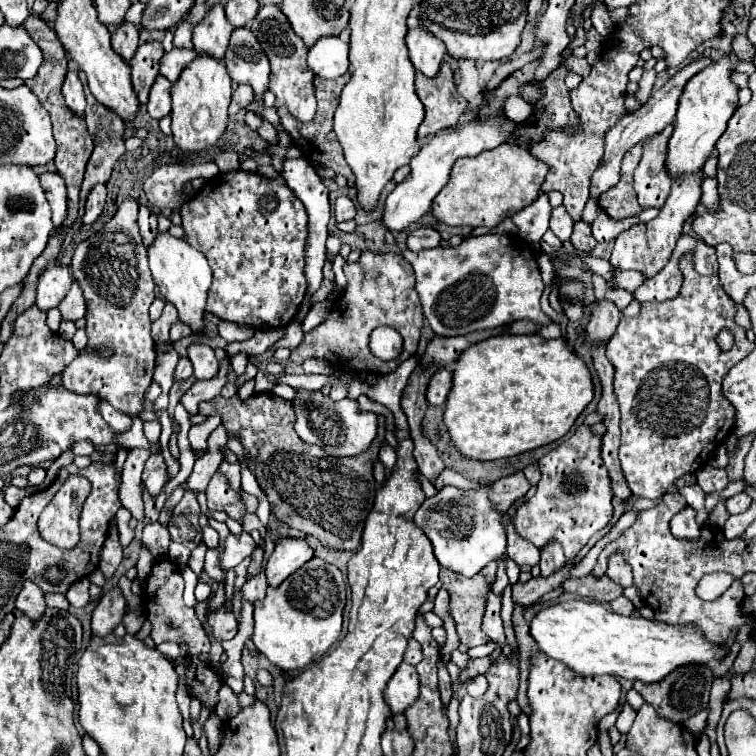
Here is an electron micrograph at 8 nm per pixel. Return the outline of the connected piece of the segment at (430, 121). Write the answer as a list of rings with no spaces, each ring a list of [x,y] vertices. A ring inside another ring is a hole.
[[[444,62],[436,78],[416,74],[416,94],[426,108],[426,118],[418,128],[418,138],[436,134],[438,130],[458,124],[460,116],[468,110],[468,102],[456,94],[454,70]]]

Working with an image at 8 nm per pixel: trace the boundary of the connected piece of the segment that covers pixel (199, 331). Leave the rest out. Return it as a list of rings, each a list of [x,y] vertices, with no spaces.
[[[168,232],[158,234],[154,244],[148,248],[148,260],[150,260],[150,270],[154,276],[154,282],[164,296],[166,302],[174,304],[178,310],[180,322],[192,328],[192,334],[202,336],[204,334],[204,312],[206,312],[206,294],[212,282],[212,270],[208,266],[208,260],[202,252],[186,244],[182,238],[174,238]]]

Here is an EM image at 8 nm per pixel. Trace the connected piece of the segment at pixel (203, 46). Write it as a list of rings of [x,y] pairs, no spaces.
[[[214,4],[206,12],[206,16],[194,26],[194,32],[192,32],[194,50],[198,54],[208,52],[214,58],[224,58],[232,30],[234,30],[232,24],[224,16],[224,8],[220,4]]]

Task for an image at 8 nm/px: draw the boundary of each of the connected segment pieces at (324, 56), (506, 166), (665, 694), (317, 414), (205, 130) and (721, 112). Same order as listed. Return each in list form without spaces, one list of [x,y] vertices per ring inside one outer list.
[[[320,38],[308,52],[308,66],[320,78],[338,78],[346,74],[348,60],[348,44],[340,38]]]
[[[500,144],[474,158],[462,158],[452,166],[448,184],[434,198],[434,218],[448,226],[494,228],[540,196],[546,172],[544,162],[538,162],[530,150],[518,148],[516,144]]]
[[[682,666],[674,670],[666,680],[660,680],[658,684],[642,684],[634,682],[634,690],[644,698],[646,704],[650,704],[658,716],[672,720],[676,724],[684,724],[690,716],[698,714],[708,706],[708,694],[712,686],[712,670],[706,666]]]
[[[296,388],[296,398],[292,400],[294,414],[296,414],[296,434],[308,442],[324,448],[332,456],[356,456],[366,452],[376,436],[378,420],[376,414],[360,410],[356,400],[344,398],[340,402],[332,402],[330,396],[324,396],[320,390],[310,392],[304,388]]]
[[[196,56],[186,68],[178,82],[172,84],[172,134],[174,142],[180,150],[198,152],[204,150],[224,134],[228,124],[228,106],[230,106],[232,86],[230,76],[222,60],[214,60],[212,56]]]
[[[722,56],[720,60],[712,60],[704,72],[692,76],[680,96],[678,112],[676,112],[676,128],[668,142],[668,158],[666,166],[670,176],[678,176],[684,172],[698,172],[708,160],[714,144],[726,130],[730,116],[738,106],[738,84],[732,82],[732,62],[730,56]]]

